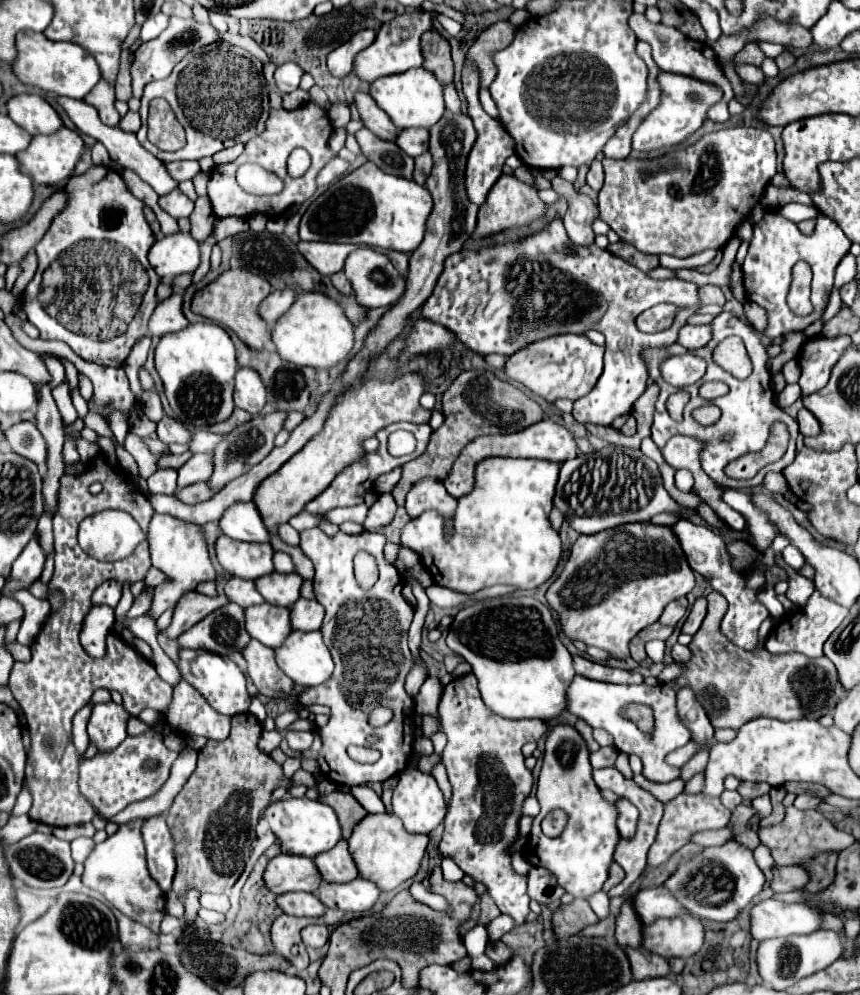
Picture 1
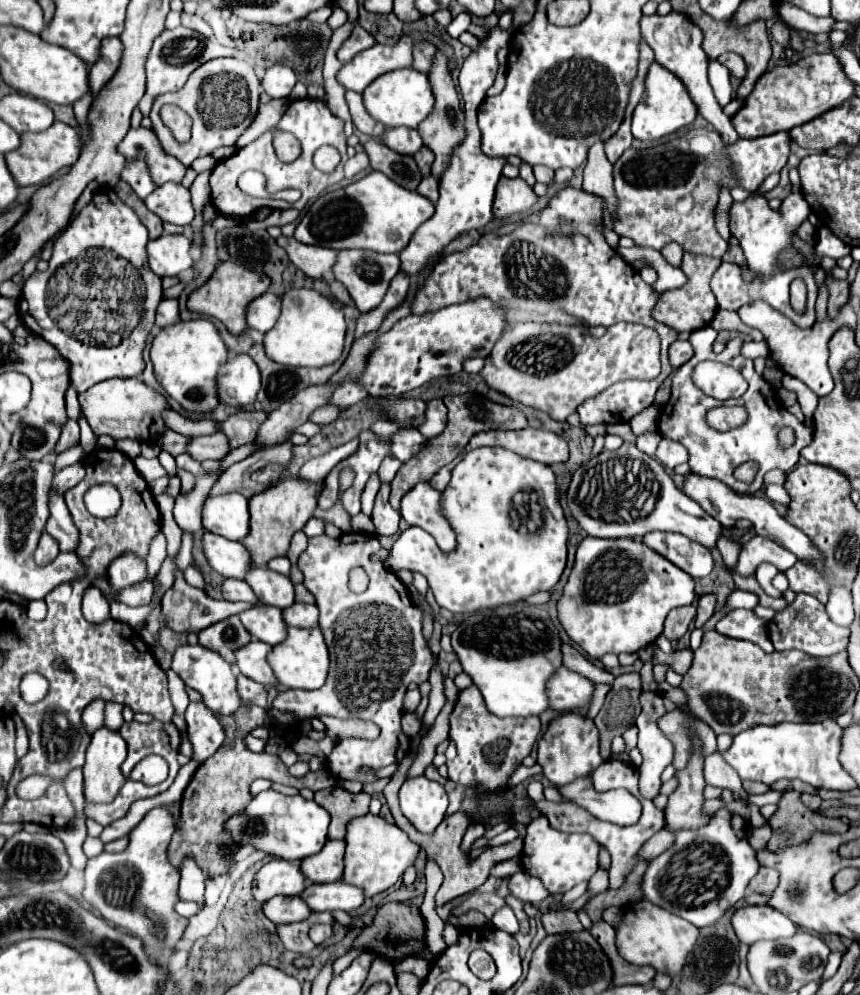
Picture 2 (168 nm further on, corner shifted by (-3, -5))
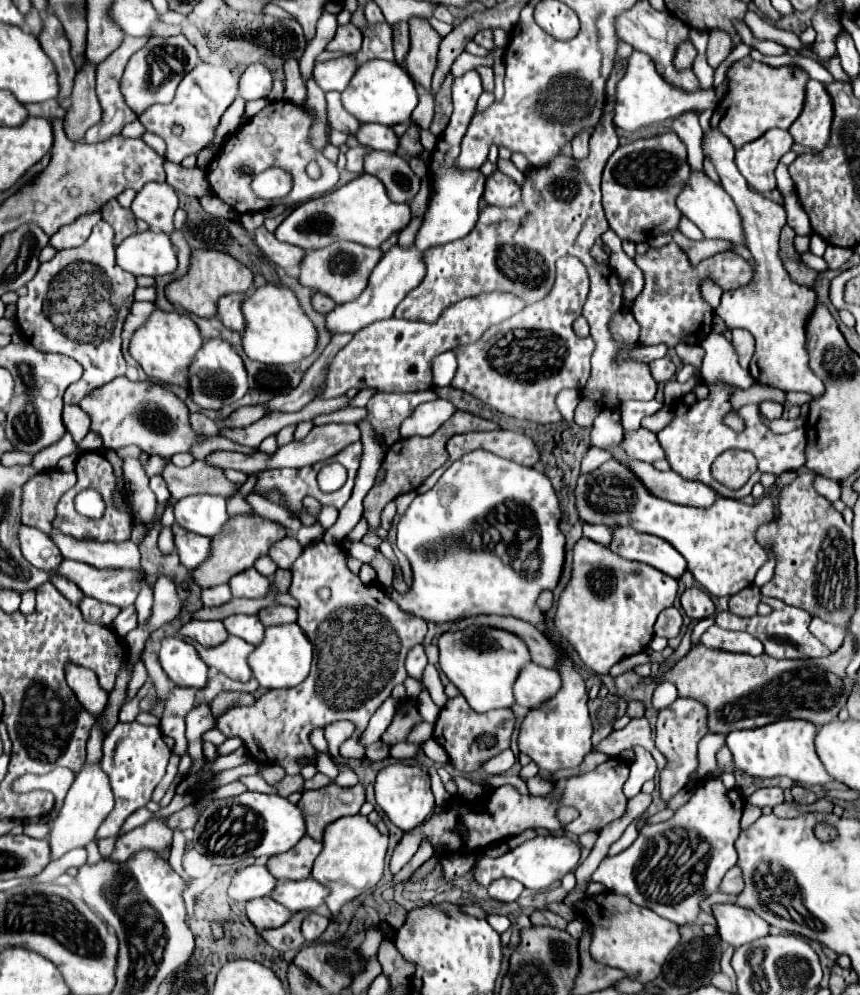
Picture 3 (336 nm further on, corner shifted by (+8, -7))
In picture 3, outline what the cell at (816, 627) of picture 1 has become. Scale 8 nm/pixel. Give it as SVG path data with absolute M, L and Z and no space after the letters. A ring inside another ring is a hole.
M770 600L768 602L772 606L772 614L768 616L750 616L750 618L736 618L732 612L720 612L716 616L716 624L722 628L732 628L732 630L744 630L752 636L756 636L762 644L764 644L764 652L768 656L774 658L818 658L818 656L828 656L828 648L824 644L820 644L820 640L816 640L816 636L812 636L812 632L808 632L808 624L812 620L812 616L796 606L784 604L780 600Z

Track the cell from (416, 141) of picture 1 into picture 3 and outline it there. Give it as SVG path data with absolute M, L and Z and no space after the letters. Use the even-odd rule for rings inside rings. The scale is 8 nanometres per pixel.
M362 124L356 132L356 138L362 146L368 146L372 150L384 150L384 152L396 152L398 150L398 136L390 126L382 124Z

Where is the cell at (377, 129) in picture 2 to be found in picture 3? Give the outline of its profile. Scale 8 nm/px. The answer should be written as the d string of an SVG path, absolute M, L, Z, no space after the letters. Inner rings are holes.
M328 92L326 102L328 102L328 122L332 124L332 128L342 130L346 134L356 134L360 128L360 122L350 112L344 110L340 102L340 92Z

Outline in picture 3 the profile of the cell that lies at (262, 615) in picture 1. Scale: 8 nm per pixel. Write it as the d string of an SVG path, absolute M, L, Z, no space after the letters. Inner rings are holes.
M236 614L236 616L228 616L226 620L222 620L228 634L238 636L250 644L260 644L264 640L264 632L266 626L260 622L258 616L246 616L246 614Z

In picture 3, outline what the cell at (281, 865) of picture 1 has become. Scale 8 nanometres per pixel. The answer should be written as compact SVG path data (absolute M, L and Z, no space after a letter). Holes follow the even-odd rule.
M254 864L236 872L228 888L228 894L238 902L248 902L252 898L270 896L274 888L276 888L276 878L268 872L268 868Z

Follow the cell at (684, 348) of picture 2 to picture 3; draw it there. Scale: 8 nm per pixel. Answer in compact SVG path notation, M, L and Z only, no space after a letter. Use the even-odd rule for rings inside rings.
M664 356L664 358L650 362L650 372L656 382L668 382L676 374L676 366L672 364L672 360L668 356Z

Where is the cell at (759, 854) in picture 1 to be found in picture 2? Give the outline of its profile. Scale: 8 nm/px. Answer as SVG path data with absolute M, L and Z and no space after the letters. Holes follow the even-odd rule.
M765 824L763 828L759 826L759 828L753 828L753 830L751 830L751 834L749 834L749 844L751 844L755 850L759 850L759 848L765 848L765 844L769 842L769 838L771 838L771 828Z

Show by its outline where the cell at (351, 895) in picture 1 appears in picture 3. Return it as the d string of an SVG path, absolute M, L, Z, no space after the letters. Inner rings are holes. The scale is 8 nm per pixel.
M312 878L300 880L300 882L280 882L274 888L272 898L284 904L290 912L300 912L300 910L310 912L326 902L328 888L324 888Z

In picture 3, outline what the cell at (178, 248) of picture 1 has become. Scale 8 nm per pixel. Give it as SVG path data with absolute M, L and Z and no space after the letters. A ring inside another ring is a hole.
M138 232L116 248L116 262L134 276L162 276L176 270L176 252L164 232Z

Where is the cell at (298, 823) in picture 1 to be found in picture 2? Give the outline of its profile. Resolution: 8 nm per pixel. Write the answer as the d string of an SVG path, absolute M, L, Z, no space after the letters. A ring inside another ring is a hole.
M275 790L259 792L243 812L233 814L225 820L223 830L231 836L235 846L253 846L255 850L263 850L271 856L283 860L301 860L323 848L327 842L327 826L329 814L313 800L305 800L301 796L283 796Z

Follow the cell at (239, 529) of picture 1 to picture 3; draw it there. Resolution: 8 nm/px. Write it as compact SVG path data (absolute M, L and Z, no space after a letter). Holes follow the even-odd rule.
M186 496L174 506L174 516L182 528L212 538L230 520L226 504L228 500L224 496Z

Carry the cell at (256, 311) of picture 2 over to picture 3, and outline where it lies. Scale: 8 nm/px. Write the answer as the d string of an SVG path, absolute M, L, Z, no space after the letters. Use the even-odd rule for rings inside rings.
M240 292L240 294L226 294L218 300L218 318L222 320L222 324L234 332L244 332L246 328L246 320L244 320L244 314L242 314L242 304L244 300L252 294L250 292Z

